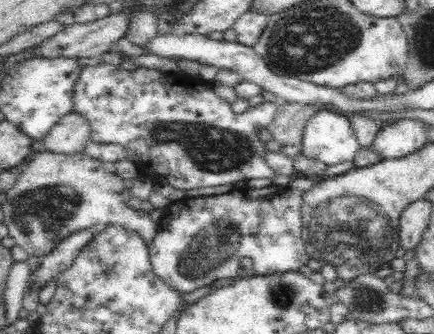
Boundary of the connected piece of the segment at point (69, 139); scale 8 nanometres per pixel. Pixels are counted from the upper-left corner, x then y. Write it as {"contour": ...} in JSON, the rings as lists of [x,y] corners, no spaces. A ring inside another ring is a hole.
{"contour":[[[79,113],[66,114],[43,137],[43,149],[54,153],[84,152],[90,141],[90,122]]]}

